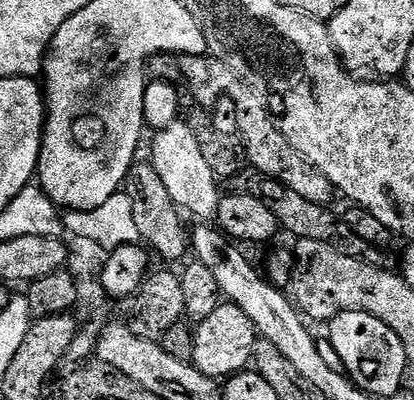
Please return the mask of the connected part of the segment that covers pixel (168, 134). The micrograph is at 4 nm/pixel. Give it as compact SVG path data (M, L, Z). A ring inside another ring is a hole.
M188 121L172 122L170 126L156 131L152 137L151 161L155 172L159 172L159 180L163 180L163 188L171 192L171 200L186 215L194 214L197 220L212 219L216 215L219 201L216 186L218 183L215 181L211 168L207 168L207 160L203 160L203 152L199 152L197 134L192 131Z

